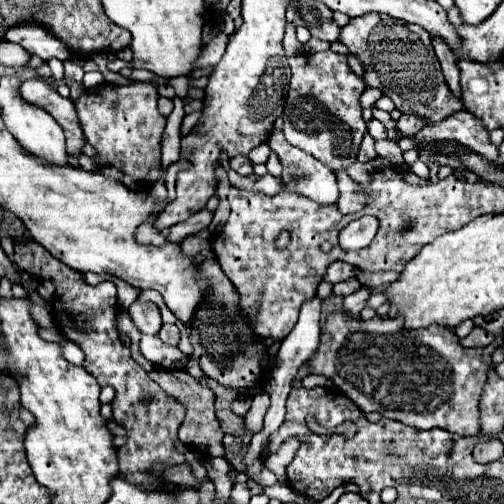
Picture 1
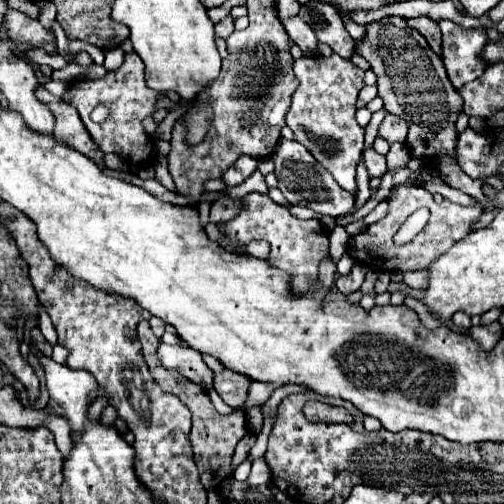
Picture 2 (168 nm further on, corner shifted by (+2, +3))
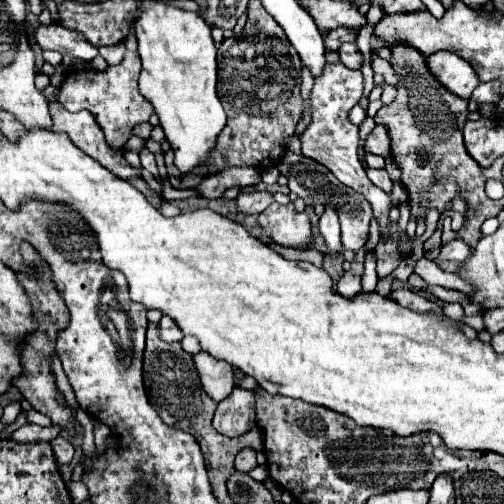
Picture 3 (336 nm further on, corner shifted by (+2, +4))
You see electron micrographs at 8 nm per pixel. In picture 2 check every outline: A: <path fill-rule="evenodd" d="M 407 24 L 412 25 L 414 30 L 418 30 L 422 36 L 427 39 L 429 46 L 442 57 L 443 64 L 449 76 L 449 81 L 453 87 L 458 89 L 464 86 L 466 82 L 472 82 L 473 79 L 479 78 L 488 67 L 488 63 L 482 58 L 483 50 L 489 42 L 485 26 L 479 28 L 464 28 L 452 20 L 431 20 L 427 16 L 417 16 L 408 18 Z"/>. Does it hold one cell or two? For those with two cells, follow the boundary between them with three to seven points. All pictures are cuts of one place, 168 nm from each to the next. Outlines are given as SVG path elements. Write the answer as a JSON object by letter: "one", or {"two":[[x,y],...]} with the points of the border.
{"A":{"two":[[438,22],[438,28],[441,32],[442,56]]}}

